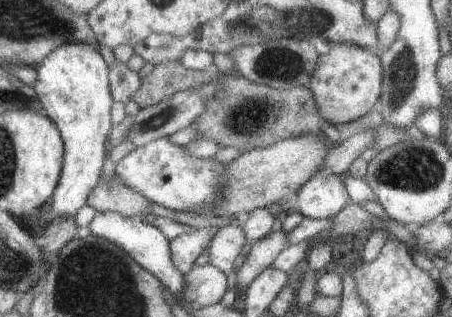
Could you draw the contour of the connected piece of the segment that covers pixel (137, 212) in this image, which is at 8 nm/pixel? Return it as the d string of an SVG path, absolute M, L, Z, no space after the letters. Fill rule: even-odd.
M100 172L95 188L89 192L89 196L85 200L87 206L91 206L96 212L113 211L121 216L138 218L139 220L141 220L139 218L141 214L143 216L151 215L149 212L151 202L147 198L122 186L119 178L115 176L115 172L109 178L109 181L106 182L103 172Z

